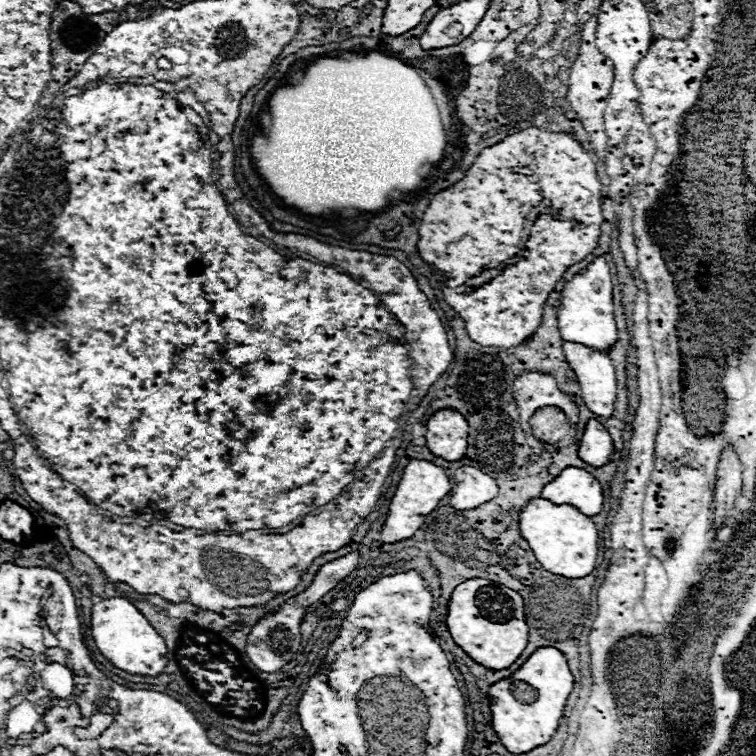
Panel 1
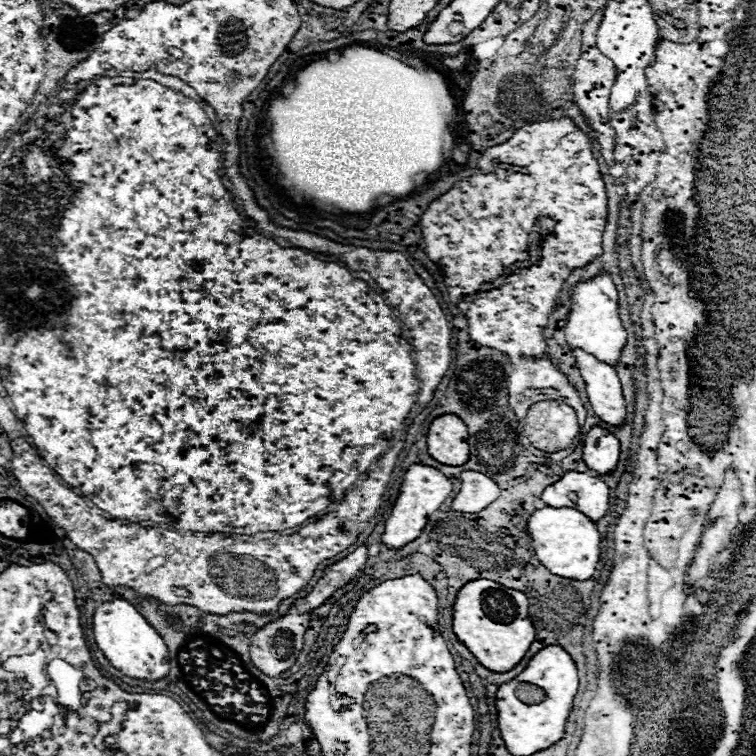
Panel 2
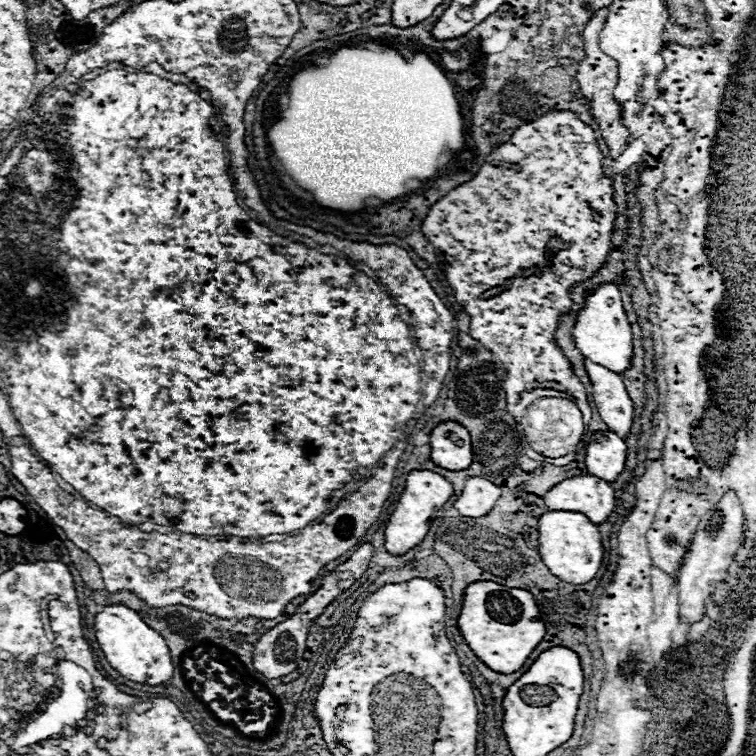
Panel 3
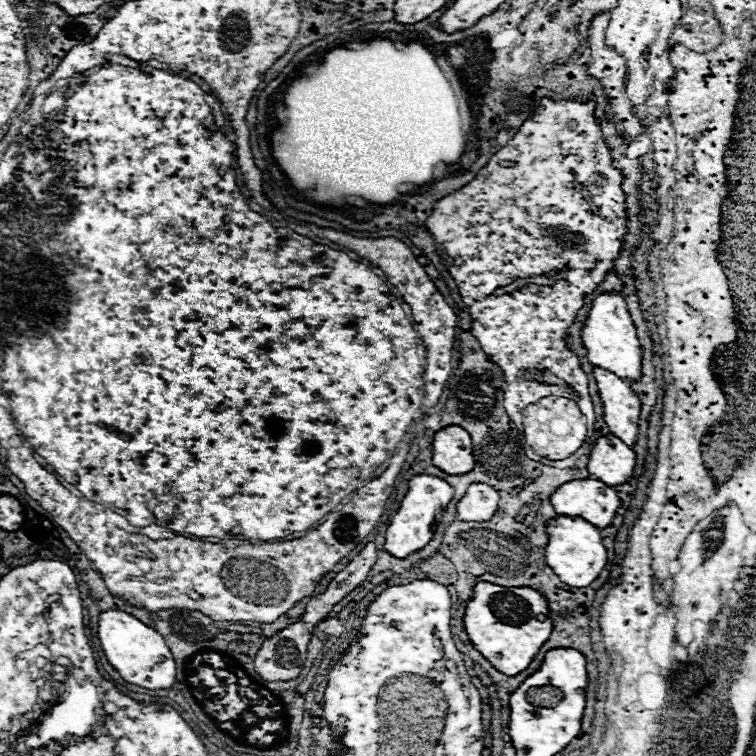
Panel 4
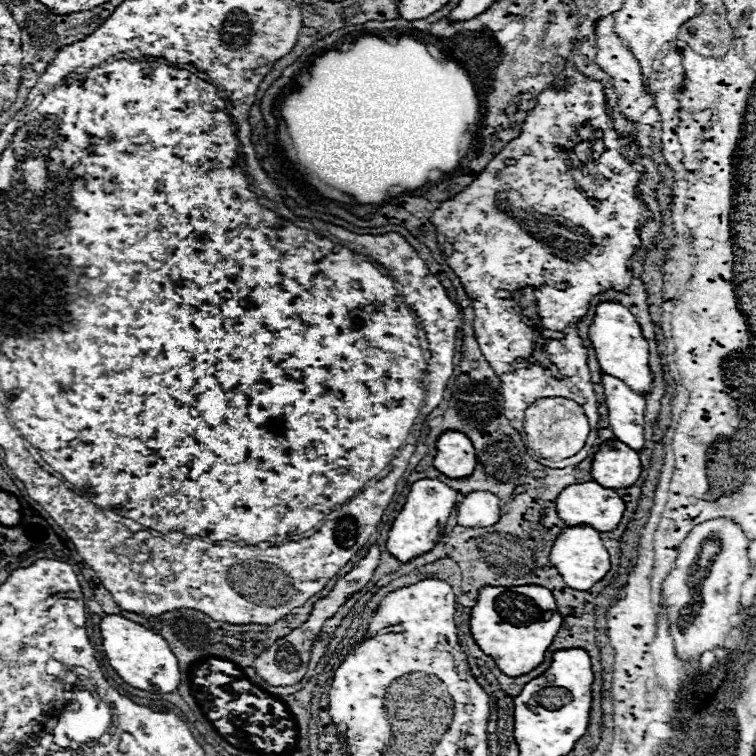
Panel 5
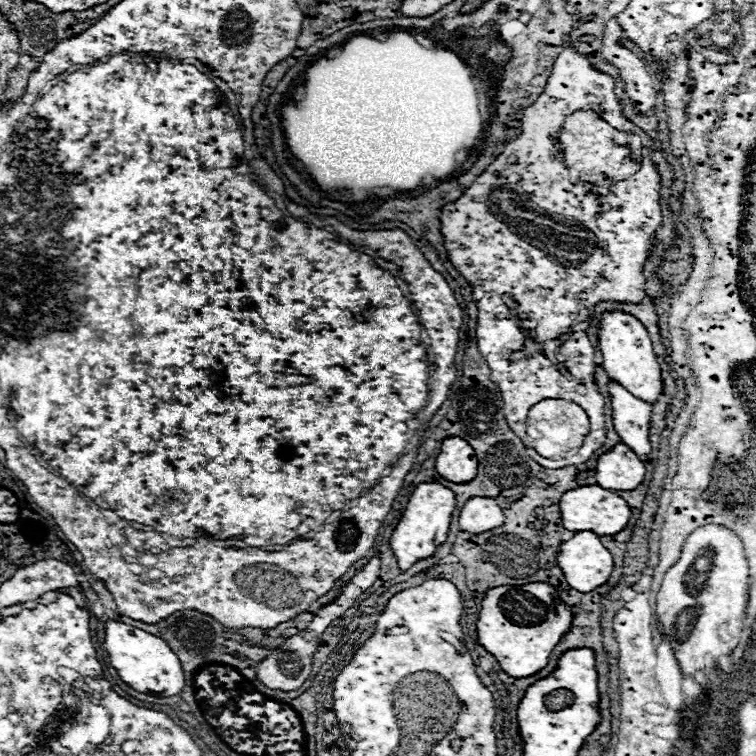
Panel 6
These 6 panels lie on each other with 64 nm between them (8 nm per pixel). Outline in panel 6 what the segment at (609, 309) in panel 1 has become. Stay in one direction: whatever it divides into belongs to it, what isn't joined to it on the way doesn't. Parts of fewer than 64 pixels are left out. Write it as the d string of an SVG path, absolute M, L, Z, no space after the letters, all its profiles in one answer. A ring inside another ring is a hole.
M620 310L602 312L598 324L598 348L604 358L602 366L610 378L620 382L628 392L636 394L636 398L642 398L646 402L654 402L658 398L658 394L662 392L660 366L656 362L656 354L652 350L646 328L634 316Z

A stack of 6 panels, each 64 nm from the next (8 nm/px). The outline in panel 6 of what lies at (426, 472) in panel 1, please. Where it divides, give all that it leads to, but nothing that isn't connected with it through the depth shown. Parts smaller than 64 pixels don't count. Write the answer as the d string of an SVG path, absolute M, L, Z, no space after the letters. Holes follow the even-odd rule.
M422 482L416 486L416 490L412 492L408 506L390 538L390 548L398 560L400 570L408 570L418 560L432 556L434 550L442 542L446 542L454 508L456 508L456 496L450 488L446 488L438 482Z

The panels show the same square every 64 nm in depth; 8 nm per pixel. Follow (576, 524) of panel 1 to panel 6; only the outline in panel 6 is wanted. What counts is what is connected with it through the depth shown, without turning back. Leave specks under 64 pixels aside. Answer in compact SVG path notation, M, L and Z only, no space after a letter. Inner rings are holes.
M590 530L574 532L570 540L562 542L556 562L566 582L580 592L592 592L604 584L614 568L612 554L602 546L598 534Z

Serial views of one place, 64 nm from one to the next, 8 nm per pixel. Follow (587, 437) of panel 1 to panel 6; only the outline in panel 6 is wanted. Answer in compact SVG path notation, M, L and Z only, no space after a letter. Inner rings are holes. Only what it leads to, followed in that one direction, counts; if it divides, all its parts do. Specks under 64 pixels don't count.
M616 444L612 450L598 456L596 462L596 482L610 490L634 490L644 478L642 460L626 446Z

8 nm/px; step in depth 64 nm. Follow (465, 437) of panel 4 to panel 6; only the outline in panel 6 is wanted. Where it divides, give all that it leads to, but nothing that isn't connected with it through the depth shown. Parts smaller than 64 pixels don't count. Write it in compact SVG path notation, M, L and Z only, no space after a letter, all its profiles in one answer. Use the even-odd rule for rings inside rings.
M444 438L436 456L436 472L450 482L470 482L476 476L478 458L464 438Z

